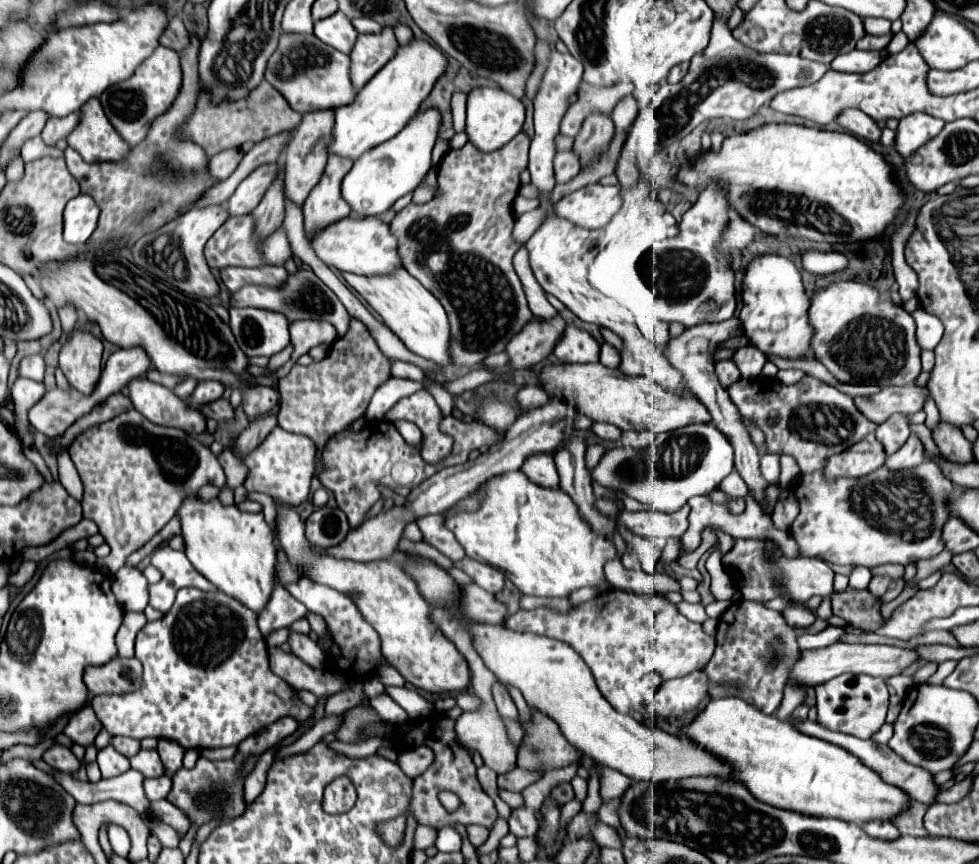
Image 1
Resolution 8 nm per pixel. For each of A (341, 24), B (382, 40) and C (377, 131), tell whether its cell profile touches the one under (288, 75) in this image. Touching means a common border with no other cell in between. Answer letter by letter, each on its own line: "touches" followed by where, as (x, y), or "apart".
A: touches (329, 44)
B: touches (350, 76)
C: touches (349, 102)

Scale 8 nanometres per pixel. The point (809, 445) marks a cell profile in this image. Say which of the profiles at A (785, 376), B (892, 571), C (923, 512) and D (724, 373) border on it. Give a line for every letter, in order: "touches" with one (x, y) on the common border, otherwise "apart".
A: touches (789, 384)
B: apart
C: touches (813, 472)
D: touches (734, 382)

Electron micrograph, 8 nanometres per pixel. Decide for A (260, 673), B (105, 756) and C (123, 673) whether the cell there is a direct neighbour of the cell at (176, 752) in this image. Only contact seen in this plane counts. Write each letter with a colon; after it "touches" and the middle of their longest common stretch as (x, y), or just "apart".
A: touches (175, 741)
B: apart
C: apart

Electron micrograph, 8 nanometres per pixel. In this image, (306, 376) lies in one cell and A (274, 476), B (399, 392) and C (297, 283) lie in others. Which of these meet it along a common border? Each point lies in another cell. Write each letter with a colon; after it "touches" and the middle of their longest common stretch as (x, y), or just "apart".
A: touches (300, 434)
B: touches (372, 395)
C: touches (347, 328)

